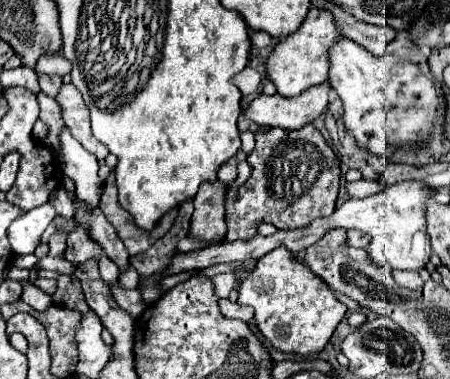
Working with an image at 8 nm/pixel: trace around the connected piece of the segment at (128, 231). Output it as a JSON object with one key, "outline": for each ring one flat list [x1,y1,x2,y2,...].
{"outline":[[111,173,109,179,105,181,105,189,103,189,103,197,101,197,101,211,105,211,105,217,115,227,119,239,123,241,127,251,133,253,133,255,141,253,141,251,147,251,147,247,151,247,157,239,161,239,171,229,171,225,175,221,175,215,177,215,177,209,167,213,159,221,159,227,155,227,155,231,151,231,151,235,143,235,143,231,139,231,135,227,135,223,131,223,131,215,127,215,127,211,123,211,123,207,119,207,115,173]]}

